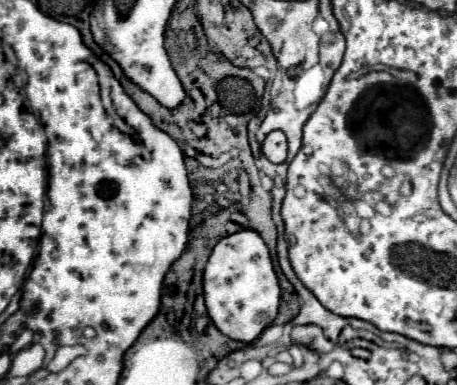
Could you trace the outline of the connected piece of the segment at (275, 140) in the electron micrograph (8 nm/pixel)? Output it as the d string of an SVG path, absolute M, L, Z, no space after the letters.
M280 130L270 132L262 144L262 154L274 164L286 162L286 136Z

